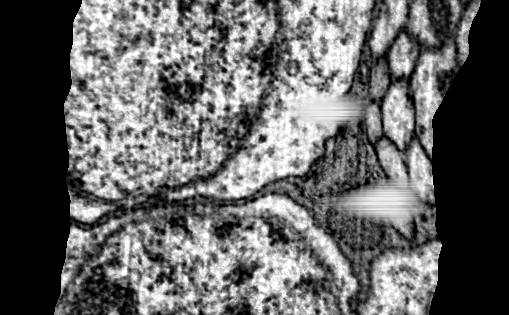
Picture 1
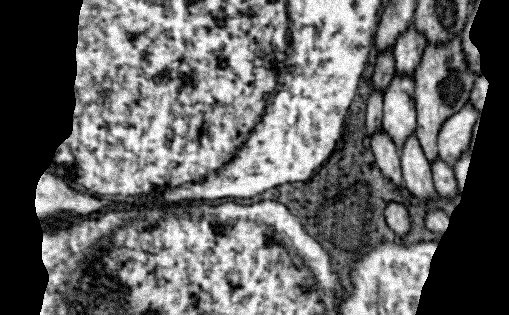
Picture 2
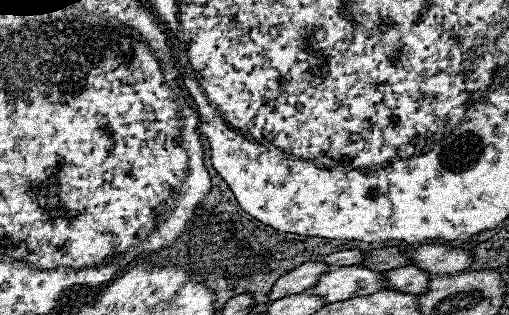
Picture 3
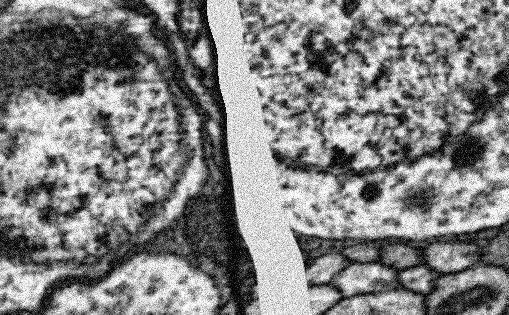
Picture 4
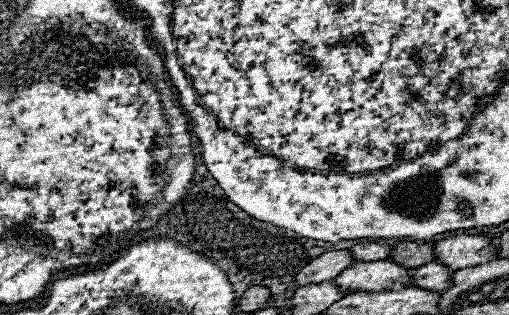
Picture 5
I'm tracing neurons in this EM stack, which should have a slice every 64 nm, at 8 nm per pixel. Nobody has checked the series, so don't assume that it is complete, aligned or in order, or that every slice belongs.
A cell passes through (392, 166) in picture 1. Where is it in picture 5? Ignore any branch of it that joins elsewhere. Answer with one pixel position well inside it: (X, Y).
(329, 265)

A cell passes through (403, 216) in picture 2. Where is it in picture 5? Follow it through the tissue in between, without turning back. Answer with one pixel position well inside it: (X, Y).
(253, 301)

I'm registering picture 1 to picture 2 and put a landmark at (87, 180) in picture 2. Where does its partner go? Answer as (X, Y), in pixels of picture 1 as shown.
(88, 188)

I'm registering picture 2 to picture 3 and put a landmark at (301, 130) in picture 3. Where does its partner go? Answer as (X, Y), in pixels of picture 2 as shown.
(239, 106)

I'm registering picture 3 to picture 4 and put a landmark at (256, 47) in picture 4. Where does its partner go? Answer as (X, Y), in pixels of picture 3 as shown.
(257, 47)

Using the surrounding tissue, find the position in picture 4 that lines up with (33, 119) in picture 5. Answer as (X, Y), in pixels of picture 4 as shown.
(24, 121)

